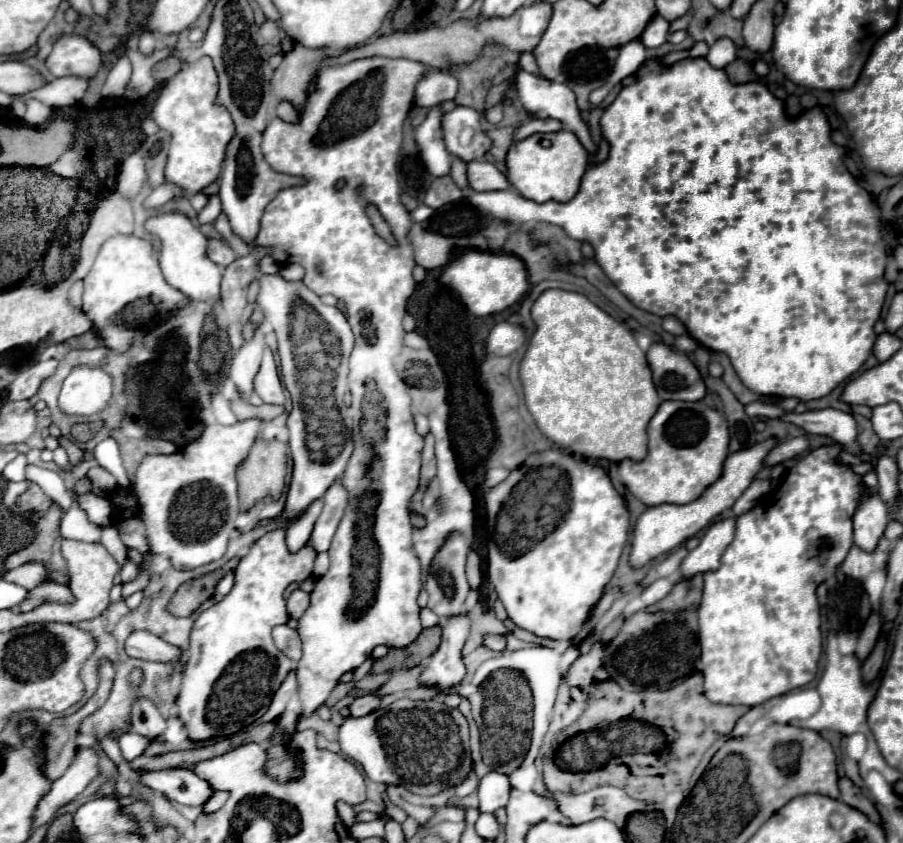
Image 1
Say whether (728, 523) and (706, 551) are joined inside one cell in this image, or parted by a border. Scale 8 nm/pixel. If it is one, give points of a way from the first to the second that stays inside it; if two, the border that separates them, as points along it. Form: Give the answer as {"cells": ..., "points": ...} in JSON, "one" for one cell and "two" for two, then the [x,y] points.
{"cells":"one","points":[[718,539]]}

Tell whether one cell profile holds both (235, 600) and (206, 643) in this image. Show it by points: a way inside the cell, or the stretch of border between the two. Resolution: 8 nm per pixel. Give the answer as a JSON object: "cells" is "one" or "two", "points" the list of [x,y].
{"cells":"one","points":[[232,626]]}

